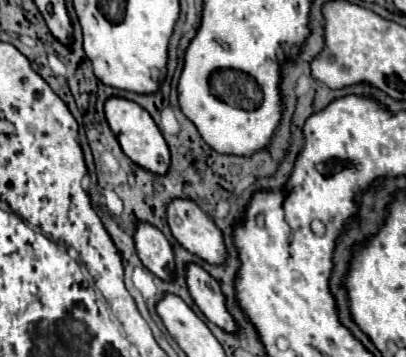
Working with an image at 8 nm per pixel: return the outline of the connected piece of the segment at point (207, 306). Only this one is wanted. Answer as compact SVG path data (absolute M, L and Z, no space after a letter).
M186 264L186 286L196 306L210 322L214 322L226 332L234 332L234 328L238 328L226 310L224 296L218 288L218 282L202 266Z

